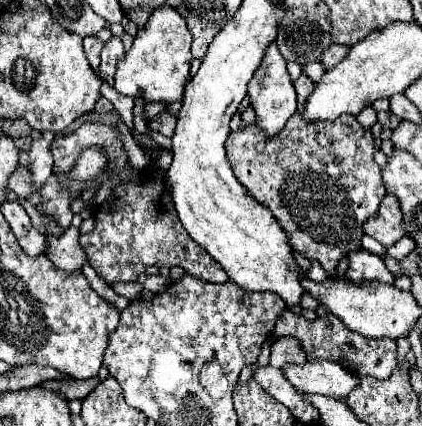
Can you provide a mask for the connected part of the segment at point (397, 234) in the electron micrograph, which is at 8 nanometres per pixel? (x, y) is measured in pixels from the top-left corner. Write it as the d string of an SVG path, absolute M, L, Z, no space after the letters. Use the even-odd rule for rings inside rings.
M384 200L378 214L364 224L364 232L384 246L394 246L402 238L402 212L398 212L398 202Z

